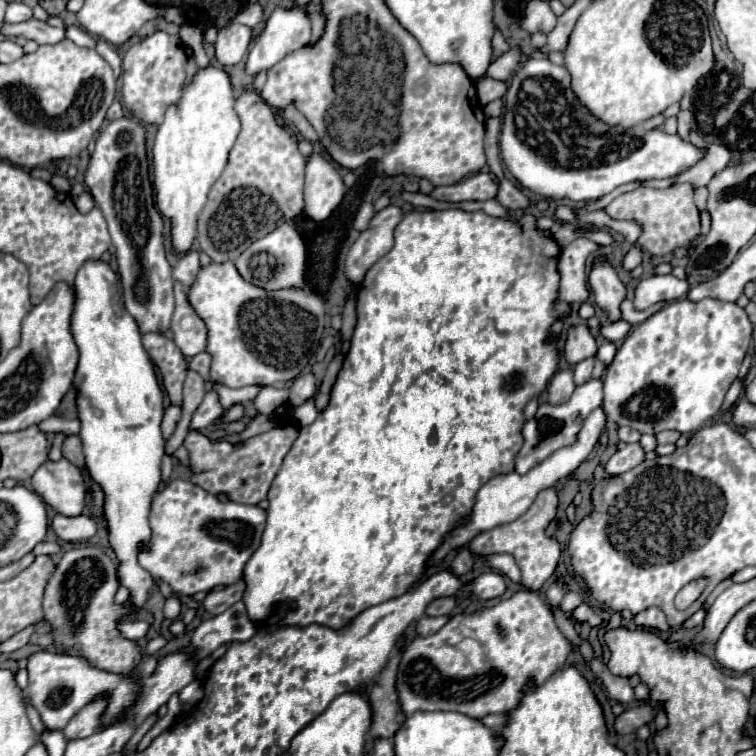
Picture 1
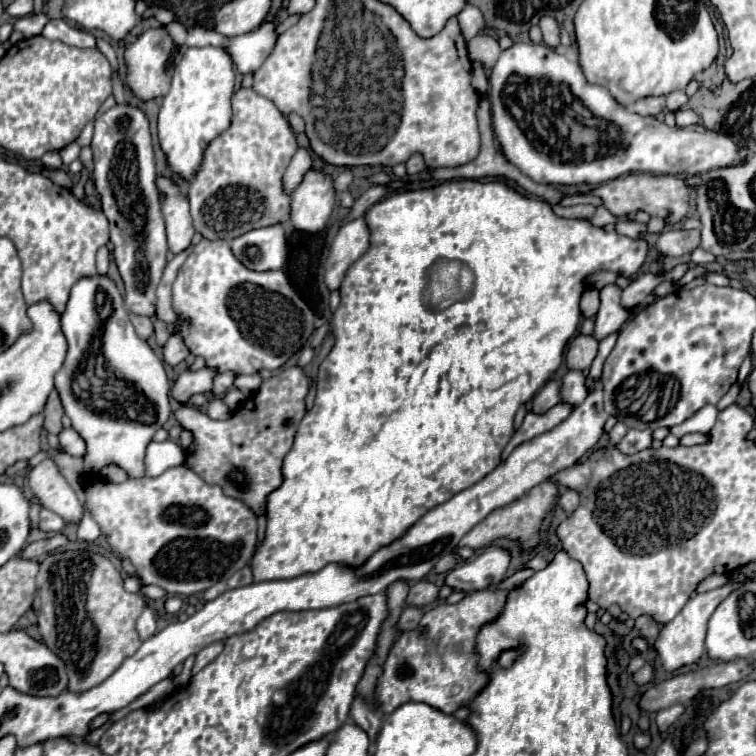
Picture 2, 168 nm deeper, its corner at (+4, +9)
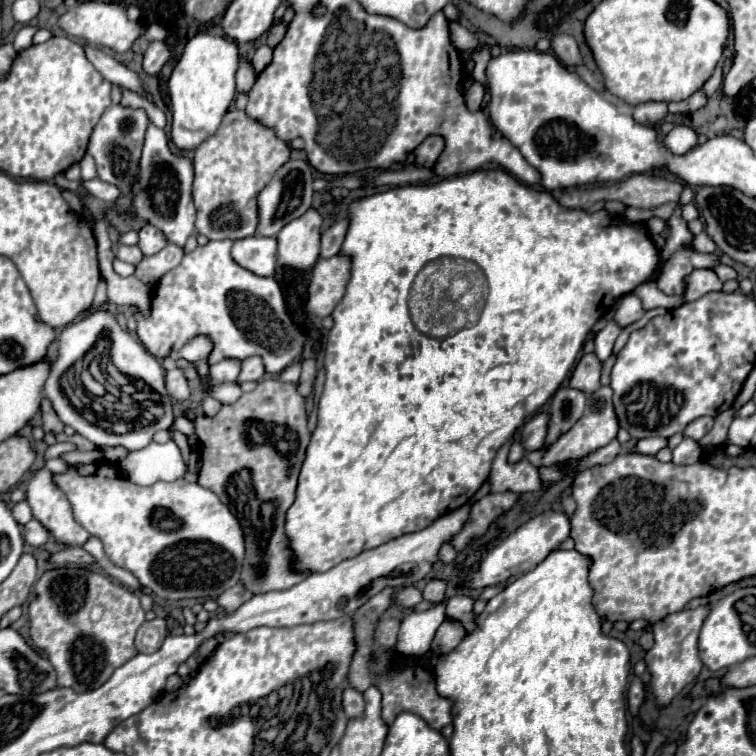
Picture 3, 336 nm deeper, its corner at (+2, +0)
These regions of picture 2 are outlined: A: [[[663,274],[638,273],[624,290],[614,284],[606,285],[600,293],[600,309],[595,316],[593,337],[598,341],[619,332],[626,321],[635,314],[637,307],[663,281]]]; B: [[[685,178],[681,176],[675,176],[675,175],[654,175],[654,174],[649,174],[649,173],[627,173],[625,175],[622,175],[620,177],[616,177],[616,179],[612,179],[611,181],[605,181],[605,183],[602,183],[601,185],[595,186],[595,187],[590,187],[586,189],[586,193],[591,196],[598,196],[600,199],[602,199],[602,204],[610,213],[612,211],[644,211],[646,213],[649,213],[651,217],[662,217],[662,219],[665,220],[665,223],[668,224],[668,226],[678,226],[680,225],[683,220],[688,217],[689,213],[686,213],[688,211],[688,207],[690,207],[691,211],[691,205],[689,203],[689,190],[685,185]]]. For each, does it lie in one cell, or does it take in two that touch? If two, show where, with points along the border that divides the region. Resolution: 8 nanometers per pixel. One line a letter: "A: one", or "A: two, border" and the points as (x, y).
A: two, border (622, 290), (620, 303), (634, 311)
B: one

